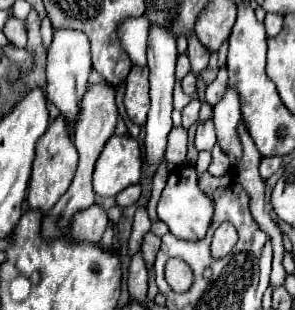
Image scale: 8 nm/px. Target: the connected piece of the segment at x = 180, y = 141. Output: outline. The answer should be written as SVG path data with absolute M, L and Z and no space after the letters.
M173 128L169 134L169 146L167 146L167 162L183 164L187 154L187 130L185 128Z

